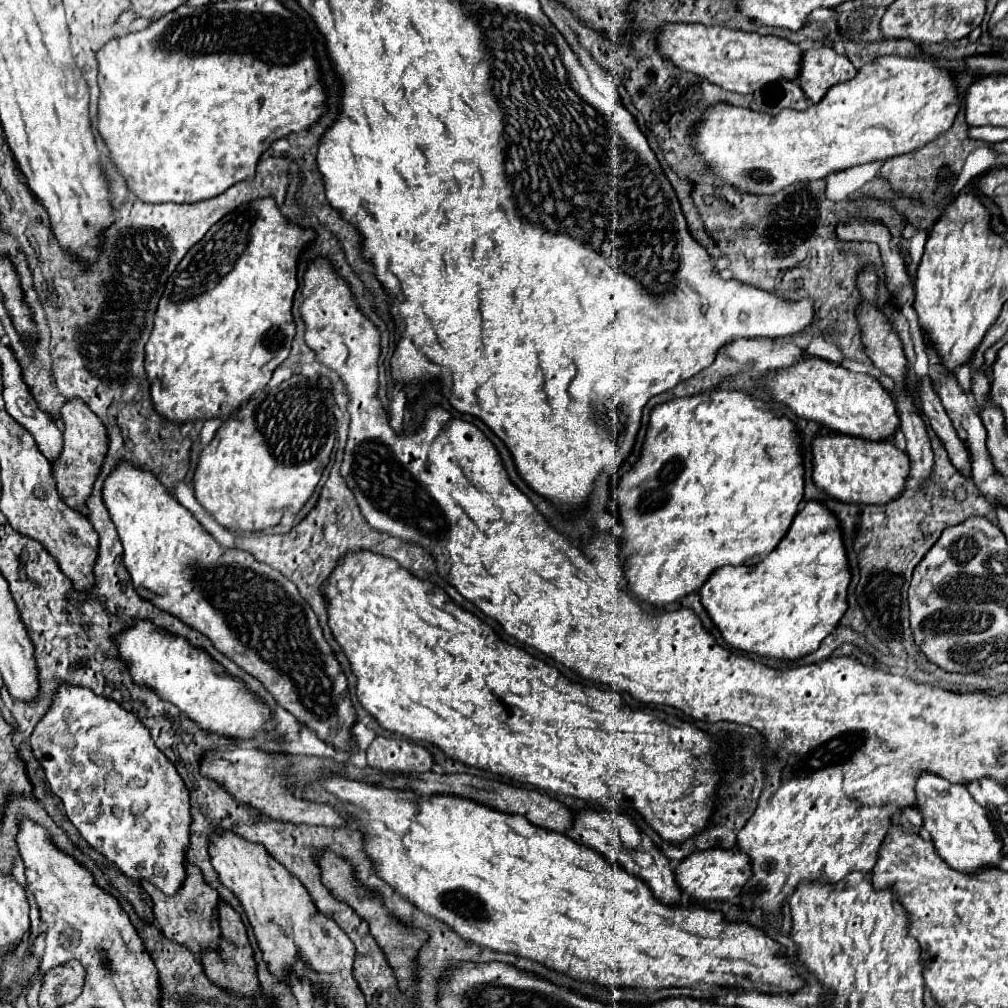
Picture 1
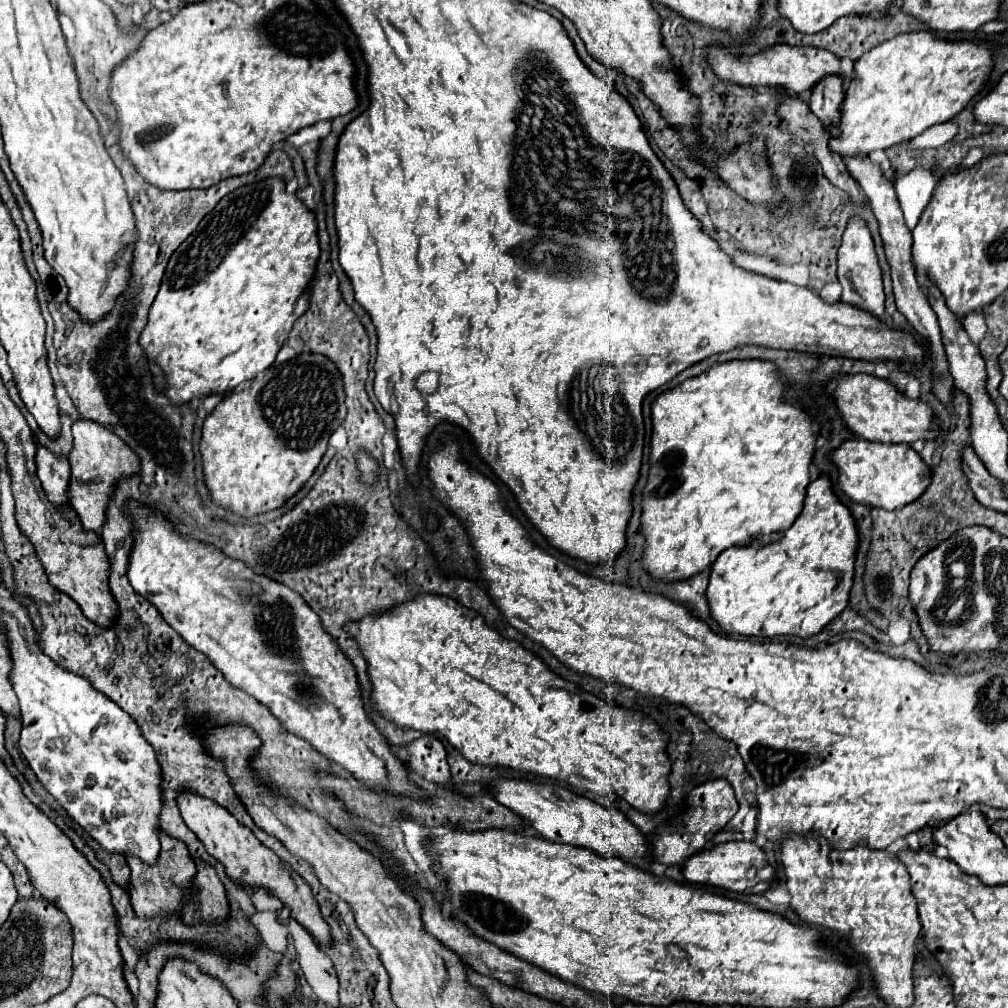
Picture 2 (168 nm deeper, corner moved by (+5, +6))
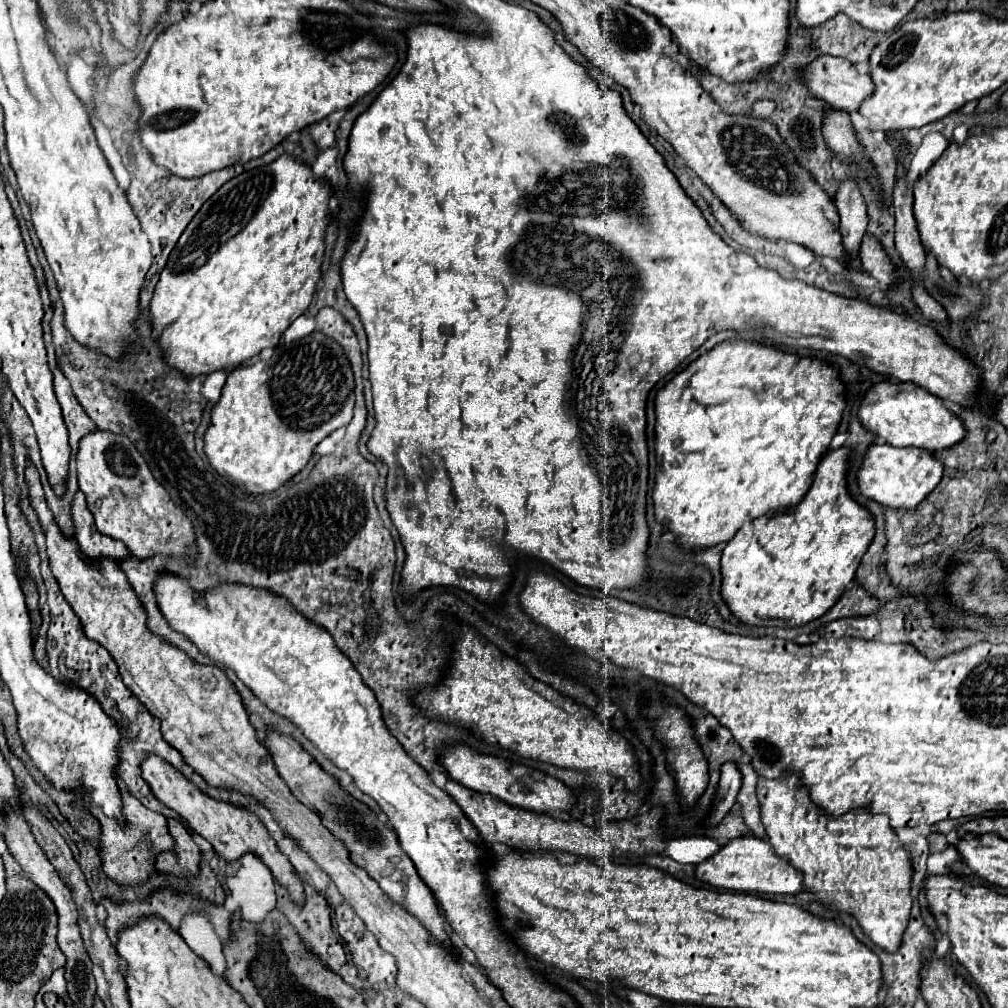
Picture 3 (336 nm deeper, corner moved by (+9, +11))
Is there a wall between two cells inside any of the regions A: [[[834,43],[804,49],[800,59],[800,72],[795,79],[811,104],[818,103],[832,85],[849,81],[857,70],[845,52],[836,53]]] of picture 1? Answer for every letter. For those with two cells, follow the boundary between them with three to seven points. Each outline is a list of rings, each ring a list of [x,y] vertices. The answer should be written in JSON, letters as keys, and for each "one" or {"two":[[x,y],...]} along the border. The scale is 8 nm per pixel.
{"A":"one"}

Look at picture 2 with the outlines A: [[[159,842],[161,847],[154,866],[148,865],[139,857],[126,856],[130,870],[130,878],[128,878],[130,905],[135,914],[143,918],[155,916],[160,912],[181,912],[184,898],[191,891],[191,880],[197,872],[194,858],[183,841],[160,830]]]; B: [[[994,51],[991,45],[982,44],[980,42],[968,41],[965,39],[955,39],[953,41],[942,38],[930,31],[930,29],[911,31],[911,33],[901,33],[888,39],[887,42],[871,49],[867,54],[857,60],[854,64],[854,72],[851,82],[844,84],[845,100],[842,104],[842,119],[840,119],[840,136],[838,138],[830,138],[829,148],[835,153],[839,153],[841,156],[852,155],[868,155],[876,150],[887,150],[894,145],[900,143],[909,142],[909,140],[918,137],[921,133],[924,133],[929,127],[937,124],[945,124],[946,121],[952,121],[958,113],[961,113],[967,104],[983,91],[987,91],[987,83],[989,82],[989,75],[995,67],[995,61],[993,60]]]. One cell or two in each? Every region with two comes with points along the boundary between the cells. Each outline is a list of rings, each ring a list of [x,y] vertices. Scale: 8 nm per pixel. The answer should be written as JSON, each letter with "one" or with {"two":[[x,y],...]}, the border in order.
{"A":"one","B":"one"}

